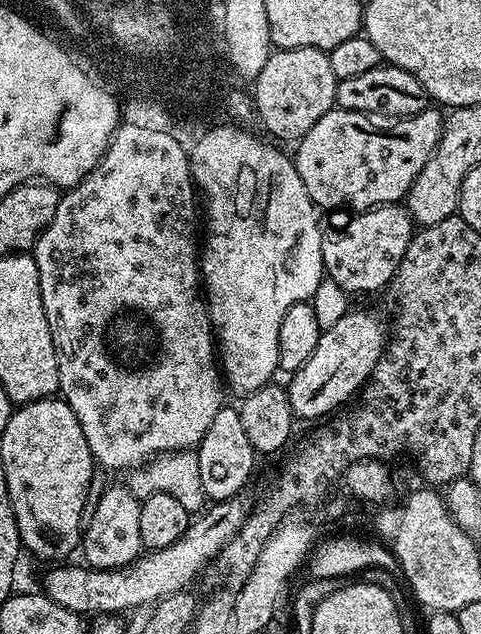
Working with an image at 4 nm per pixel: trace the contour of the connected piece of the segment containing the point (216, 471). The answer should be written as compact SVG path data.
M224 407L217 411L217 415L213 415L213 423L209 423L209 431L205 431L205 435L199 441L197 452L201 487L208 502L228 500L244 492L243 488L255 469L257 454L253 443L249 443L249 438L245 435L245 426L241 423L238 408Z

